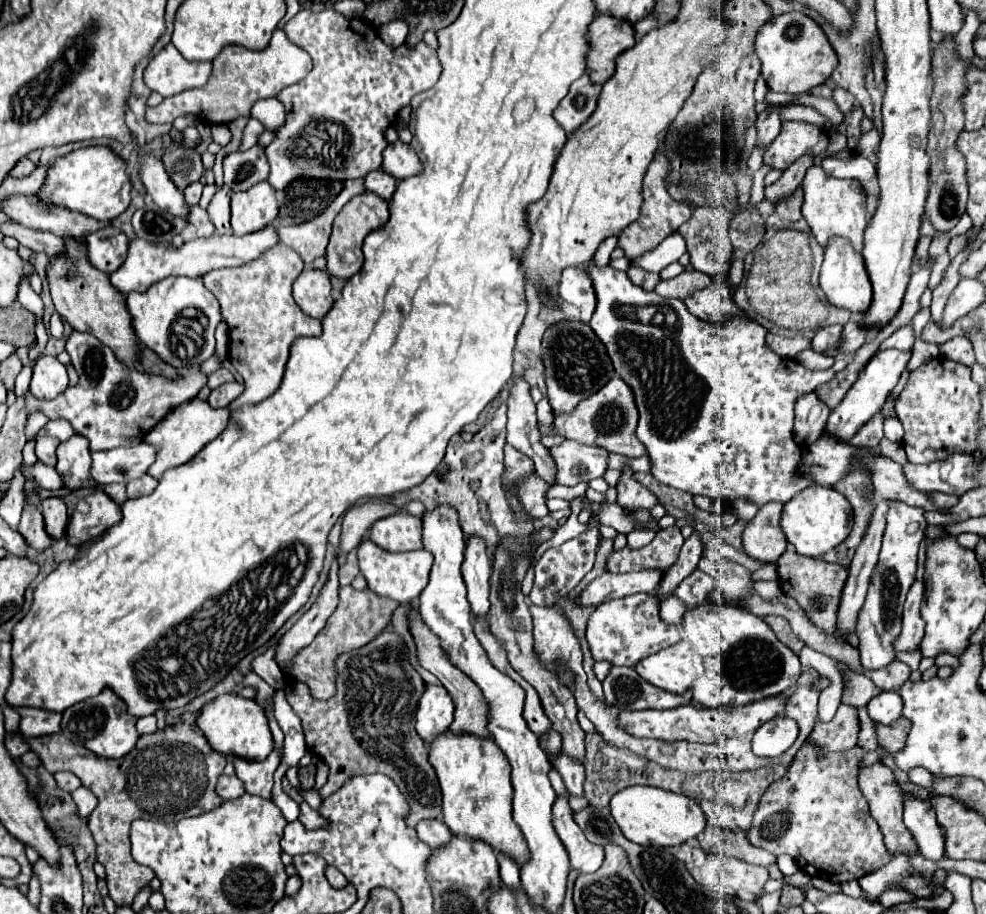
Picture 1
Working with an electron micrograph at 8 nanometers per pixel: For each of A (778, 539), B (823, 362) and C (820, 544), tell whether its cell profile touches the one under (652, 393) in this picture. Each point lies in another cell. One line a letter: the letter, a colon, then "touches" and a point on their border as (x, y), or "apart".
A: touches (771, 501)
B: touches (811, 369)
C: touches (799, 491)

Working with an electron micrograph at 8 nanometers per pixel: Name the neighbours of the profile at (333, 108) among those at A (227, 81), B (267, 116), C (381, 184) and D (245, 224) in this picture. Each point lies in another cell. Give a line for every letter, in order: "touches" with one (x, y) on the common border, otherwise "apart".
A: touches (306, 52)
B: touches (285, 113)
C: touches (371, 170)
D: touches (272, 186)

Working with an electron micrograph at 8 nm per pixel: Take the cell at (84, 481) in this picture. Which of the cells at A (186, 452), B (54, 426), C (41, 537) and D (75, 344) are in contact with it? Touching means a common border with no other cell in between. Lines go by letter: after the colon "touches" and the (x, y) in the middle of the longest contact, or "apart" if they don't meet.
A: apart
B: touches (67, 438)
C: apart
D: touches (86, 438)

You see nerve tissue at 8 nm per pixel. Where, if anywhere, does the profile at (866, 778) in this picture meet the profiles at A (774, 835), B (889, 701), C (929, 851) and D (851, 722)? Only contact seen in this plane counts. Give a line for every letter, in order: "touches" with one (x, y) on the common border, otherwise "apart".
A: touches (871, 816)
B: apart
C: touches (906, 827)
D: apart

